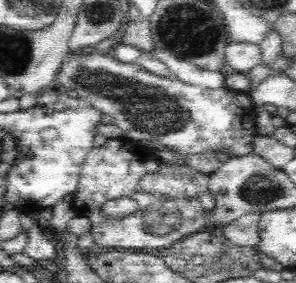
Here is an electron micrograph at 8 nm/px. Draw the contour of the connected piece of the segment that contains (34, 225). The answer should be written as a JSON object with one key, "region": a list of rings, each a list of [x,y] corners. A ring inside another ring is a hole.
{"region":[[[20,212],[20,224],[22,224],[22,228],[24,228],[26,236],[28,236],[28,242],[26,242],[28,246],[24,250],[26,256],[34,258],[36,262],[42,260],[44,264],[48,264],[48,260],[52,260],[52,258],[58,256],[54,242],[46,240],[46,236],[42,234],[42,228],[40,228],[42,222],[34,222],[28,214]]]}

